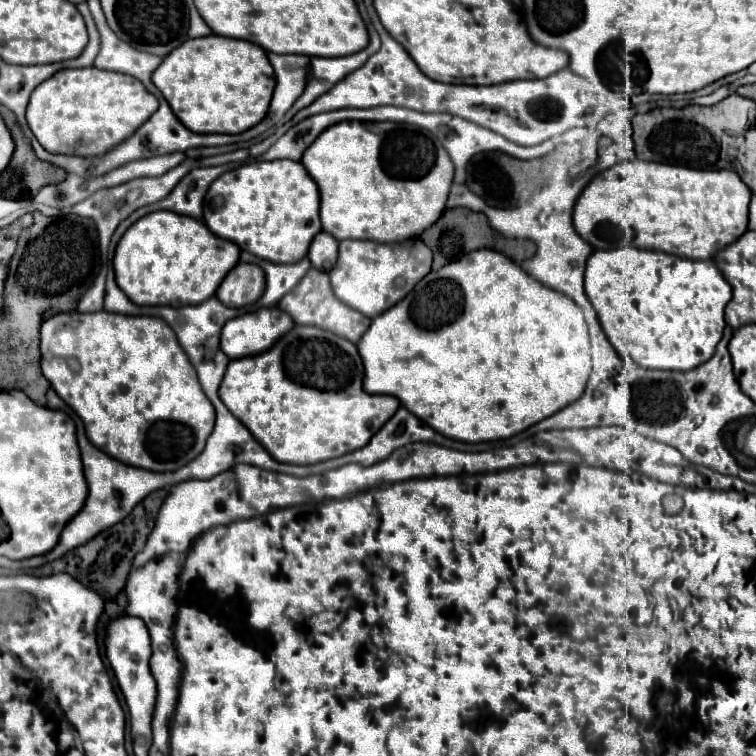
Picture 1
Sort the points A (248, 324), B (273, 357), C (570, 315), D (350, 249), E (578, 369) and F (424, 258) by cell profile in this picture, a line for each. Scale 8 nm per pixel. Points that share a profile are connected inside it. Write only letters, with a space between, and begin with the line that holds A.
A
B
C E
D F

